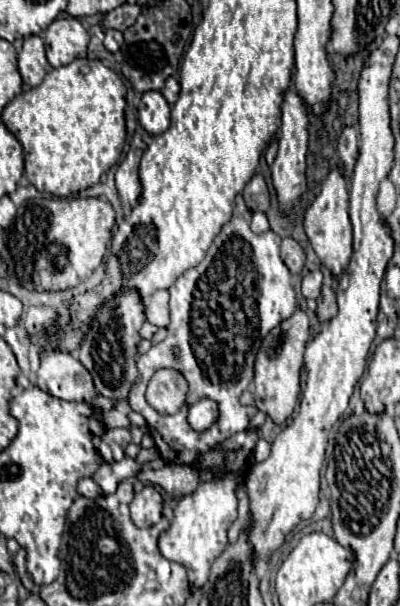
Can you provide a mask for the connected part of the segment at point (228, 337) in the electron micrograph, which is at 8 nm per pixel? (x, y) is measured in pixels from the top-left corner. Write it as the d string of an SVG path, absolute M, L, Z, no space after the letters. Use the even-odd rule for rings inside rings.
M237 196L233 216L213 240L205 260L185 272L185 276L181 276L169 288L171 322L167 326L167 338L153 346L147 354L141 354L137 360L141 378L129 394L129 406L147 420L149 434L153 436L165 462L193 466L197 464L199 454L209 452L211 446L203 444L199 432L189 426L189 406L183 406L175 416L159 414L153 406L149 406L145 400L145 388L153 372L161 368L177 368L177 372L181 372L189 384L187 404L199 398L225 402L225 410L239 414L239 430L235 418L235 430L229 426L229 436L241 432L257 414L257 408L245 408L239 402L239 396L253 380L253 364L261 340L297 308L295 292L291 288L291 274L279 256L281 238L275 232L253 234L249 222L251 212L245 206L243 196ZM173 348L179 348L179 360L173 358Z

